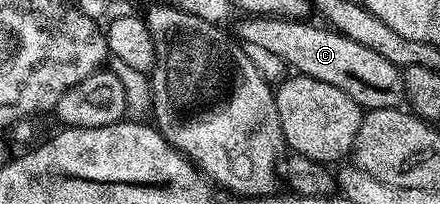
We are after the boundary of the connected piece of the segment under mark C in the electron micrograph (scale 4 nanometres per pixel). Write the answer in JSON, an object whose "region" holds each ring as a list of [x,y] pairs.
{"region":[[[254,16],[246,21],[250,22],[242,26],[243,43],[251,42],[256,48],[272,52],[272,56],[280,56],[283,67],[290,69],[291,66],[295,75],[324,80],[324,84],[340,88],[340,92],[352,96],[363,111],[397,110],[406,102],[402,70],[384,60],[380,52],[372,52],[372,48],[364,48],[364,44],[356,44],[356,40],[348,40],[348,36],[325,25],[313,26],[310,20]]]}

